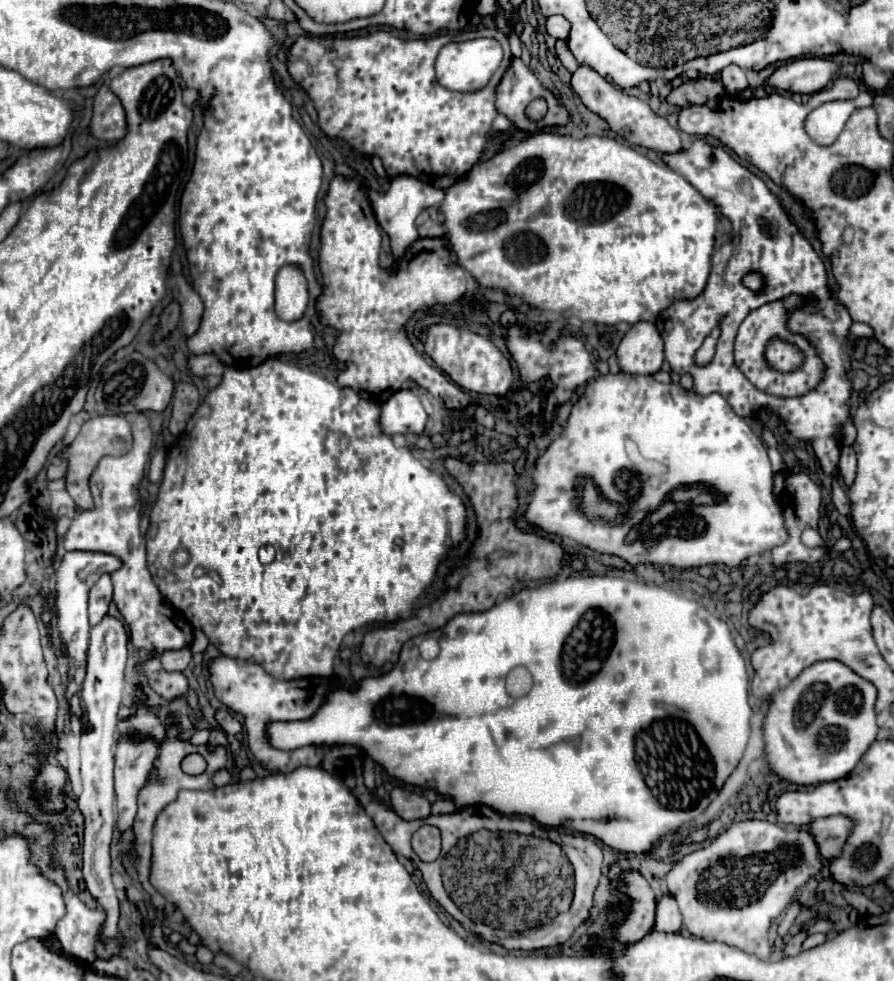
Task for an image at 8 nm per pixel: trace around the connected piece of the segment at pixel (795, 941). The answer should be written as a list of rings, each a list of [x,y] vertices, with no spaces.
[[[802,927],[800,933],[794,935],[794,937],[786,943],[786,947],[784,947],[784,955],[788,955],[788,957],[790,957],[790,955],[798,955],[798,953],[802,951],[800,947],[802,947],[802,941],[804,941],[806,937],[808,937],[808,927]]]

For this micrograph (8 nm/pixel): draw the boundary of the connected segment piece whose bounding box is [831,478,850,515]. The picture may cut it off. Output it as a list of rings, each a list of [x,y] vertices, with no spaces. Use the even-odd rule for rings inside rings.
[[[836,478],[833,480],[831,498],[833,505],[836,505],[836,509],[838,509],[842,515],[848,515],[848,513],[850,513],[847,493],[839,485]]]

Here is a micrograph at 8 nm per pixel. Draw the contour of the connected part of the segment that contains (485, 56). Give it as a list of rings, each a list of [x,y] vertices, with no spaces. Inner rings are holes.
[[[472,39],[464,43],[450,43],[442,47],[436,59],[436,77],[438,83],[450,91],[460,91],[460,93],[474,93],[480,91],[494,71],[498,69],[503,59],[503,50],[496,39]]]

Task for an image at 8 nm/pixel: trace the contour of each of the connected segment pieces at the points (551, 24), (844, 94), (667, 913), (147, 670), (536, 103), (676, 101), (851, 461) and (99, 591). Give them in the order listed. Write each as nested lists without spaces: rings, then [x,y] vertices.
[[[552,15],[552,17],[548,17],[548,21],[546,21],[546,31],[548,31],[548,35],[552,35],[554,39],[568,39],[570,27],[572,27],[570,21],[564,19],[562,15]]]
[[[838,77],[838,79],[834,79],[834,85],[832,87],[828,87],[828,89],[824,89],[824,91],[820,91],[820,93],[816,93],[814,95],[814,107],[818,107],[818,105],[822,105],[822,103],[826,103],[826,101],[836,101],[836,99],[854,99],[854,97],[858,97],[858,85],[852,81],[852,79],[848,79],[848,77]]]
[[[664,893],[664,897],[658,901],[654,929],[656,931],[672,931],[672,933],[678,933],[680,927],[682,927],[682,915],[678,911],[678,905],[676,905],[674,897],[668,897],[668,895],[670,893]]]
[[[150,657],[146,659],[142,665],[138,665],[138,669],[144,673],[148,685],[166,699],[178,699],[186,693],[188,689],[188,681],[182,673],[168,673],[164,671],[162,663],[158,657]]]
[[[536,97],[530,105],[528,105],[528,119],[530,121],[540,121],[546,115],[546,101],[542,97]]]
[[[706,77],[706,79],[696,79],[696,81],[688,81],[688,83],[680,85],[678,89],[674,89],[670,93],[668,101],[678,107],[688,107],[688,105],[706,103],[708,99],[716,99],[720,95],[728,95],[724,85],[720,81]]]
[[[842,447],[838,469],[840,469],[840,475],[842,475],[844,483],[850,487],[856,479],[856,453],[854,453],[852,447]]]
[[[102,575],[98,583],[90,591],[90,625],[98,625],[102,617],[108,613],[108,605],[112,601],[112,581],[110,575]]]

